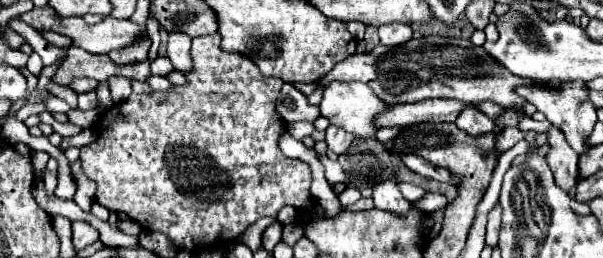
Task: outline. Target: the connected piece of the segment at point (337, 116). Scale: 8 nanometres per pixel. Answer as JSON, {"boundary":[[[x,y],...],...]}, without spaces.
{"boundary":[[[329,82],[325,86],[325,100],[321,100],[321,116],[325,116],[331,124],[341,124],[347,132],[353,132],[355,136],[375,136],[373,120],[381,110],[385,110],[385,102],[381,102],[377,96],[373,96],[373,90],[367,84],[361,82]]]}

